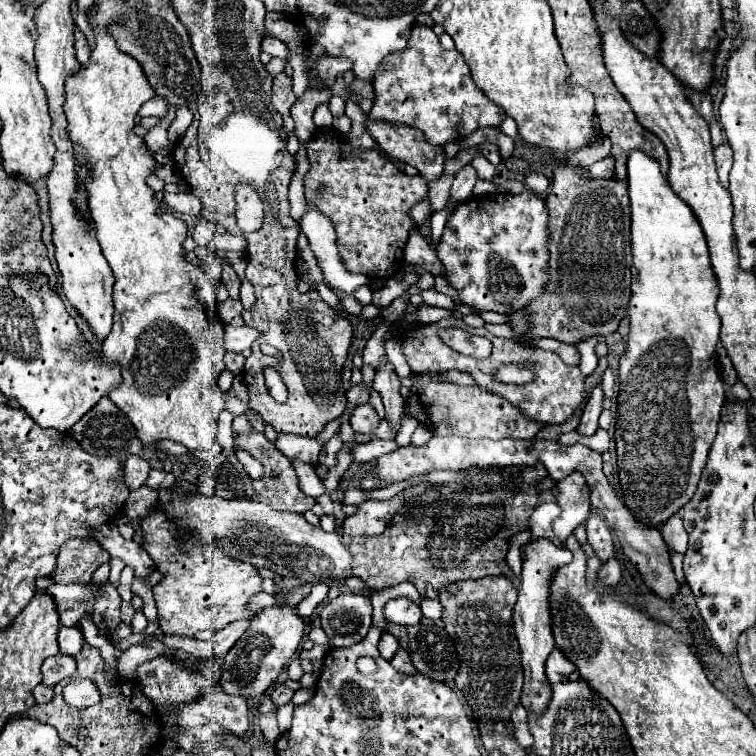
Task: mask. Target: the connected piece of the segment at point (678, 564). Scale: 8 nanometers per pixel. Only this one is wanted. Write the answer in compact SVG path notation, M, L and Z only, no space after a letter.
M669 552L671 556L671 564L674 567L674 572L676 578L680 584L686 584L684 572L683 572L683 557L682 554L677 554L676 552Z

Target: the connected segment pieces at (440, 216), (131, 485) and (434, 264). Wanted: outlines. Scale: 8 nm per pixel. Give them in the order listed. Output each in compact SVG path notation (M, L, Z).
M443 209L442 211L434 213L431 217L431 238L435 245L440 242L447 218L450 214L451 212Z
M129 456L125 460L125 482L127 482L127 488L129 490L137 490L145 484L147 480L147 474L149 474L149 464L139 458L139 456Z
M411 232L411 236L409 236L407 246L405 246L405 260L409 264L421 266L425 272L429 272L433 276L445 276L445 270L437 258L435 250L419 232Z

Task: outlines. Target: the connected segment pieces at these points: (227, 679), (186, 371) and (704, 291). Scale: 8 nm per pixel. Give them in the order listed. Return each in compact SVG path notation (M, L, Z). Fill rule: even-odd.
M281 604L277 608L265 608L259 612L245 634L235 642L235 646L227 652L221 668L221 688L227 694L241 698L259 698L281 674L283 666L289 664L293 654L297 652L305 634L305 624L297 616L295 608L289 604Z
M89 22L89 26L95 32L95 48L91 50L89 64L81 66L81 70L65 82L65 116L69 122L69 136L81 150L77 166L89 166L93 176L87 182L89 210L101 252L115 278L113 330L103 342L101 358L103 364L121 366L121 384L107 396L125 412L143 444L175 440L189 450L209 450L217 440L217 416L225 408L223 392L217 386L219 374L225 370L224 324L205 314L208 309L216 307L215 284L201 268L183 258L187 224L173 214L165 214L153 200L153 190L145 184L145 178L153 174L155 160L147 154L143 138L135 136L131 128L135 126L133 118L137 116L137 110L143 102L151 100L155 92L149 86L141 64L117 48L107 26L97 26L93 22Z
M639 150L631 152L627 162L627 182L631 198L633 280L627 348L619 360L619 392L615 410L617 474L625 506L637 520L641 520L641 524L659 528L695 494L697 482L707 464L709 448L717 434L719 412L725 404L725 384L715 360L715 346L721 328L721 318L715 310L719 282L695 214L671 190L659 164Z

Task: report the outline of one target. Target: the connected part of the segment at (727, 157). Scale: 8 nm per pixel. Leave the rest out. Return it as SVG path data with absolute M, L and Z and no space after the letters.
M719 146L715 148L715 162L717 162L717 172L719 172L719 182L723 184L723 188L729 186L729 170L731 170L731 162L733 162L733 150L729 146Z

